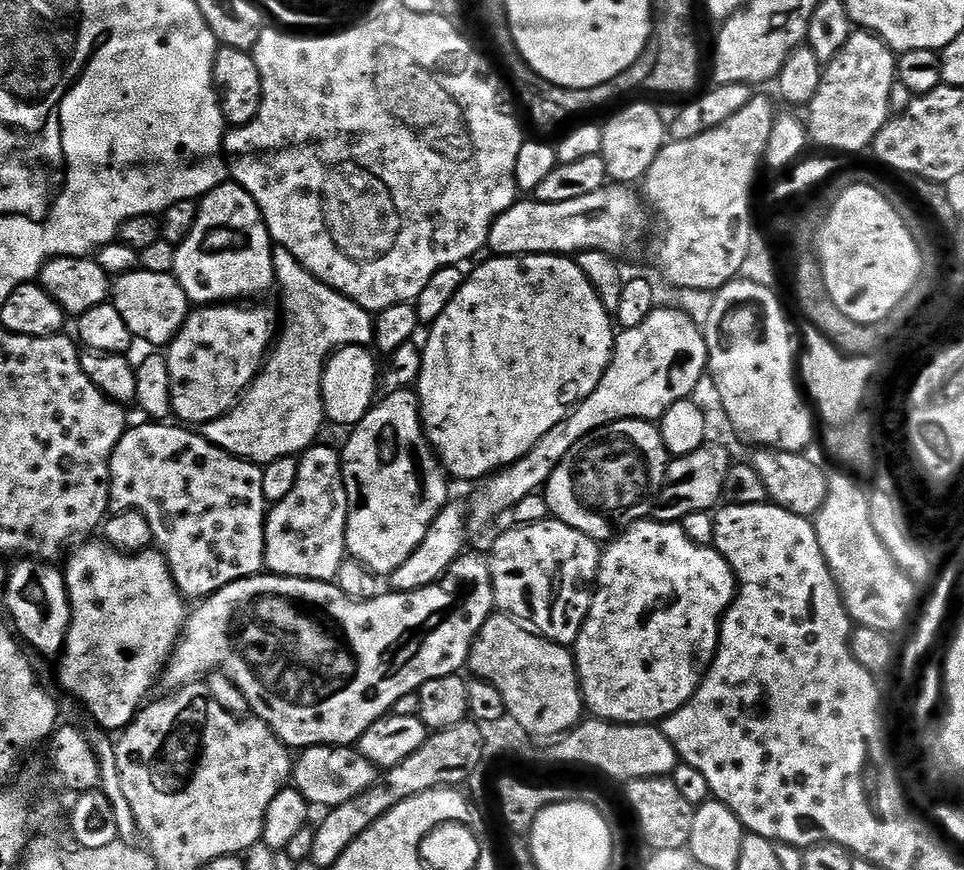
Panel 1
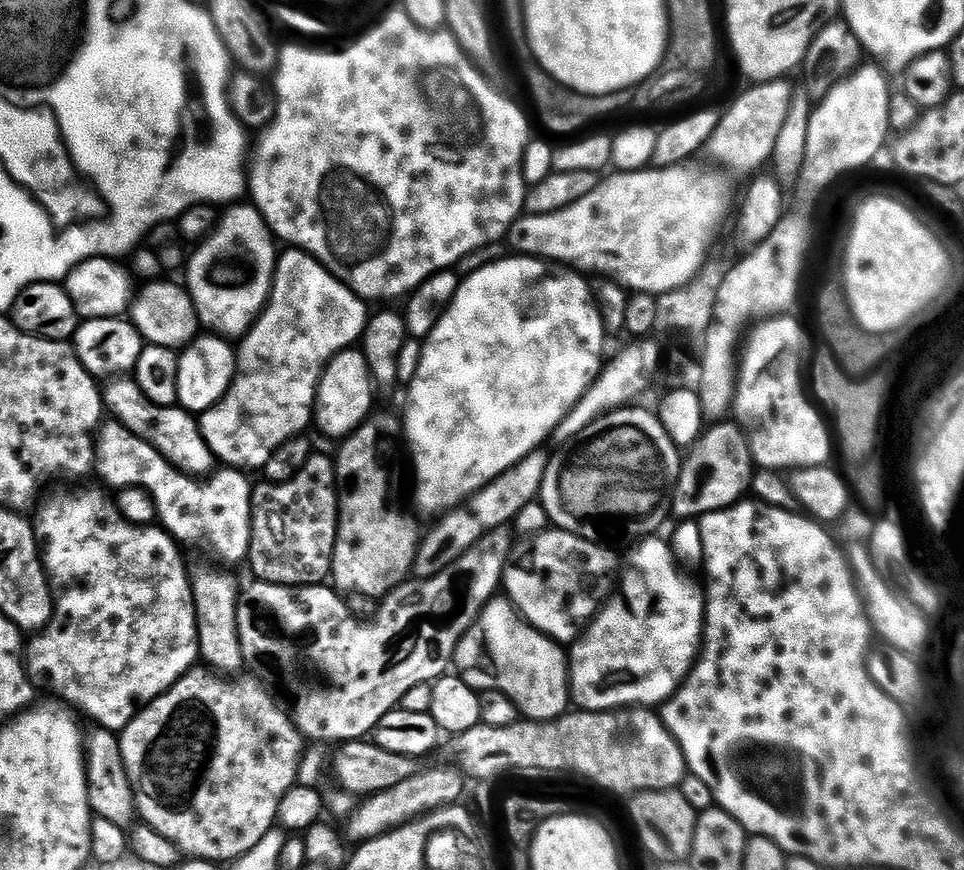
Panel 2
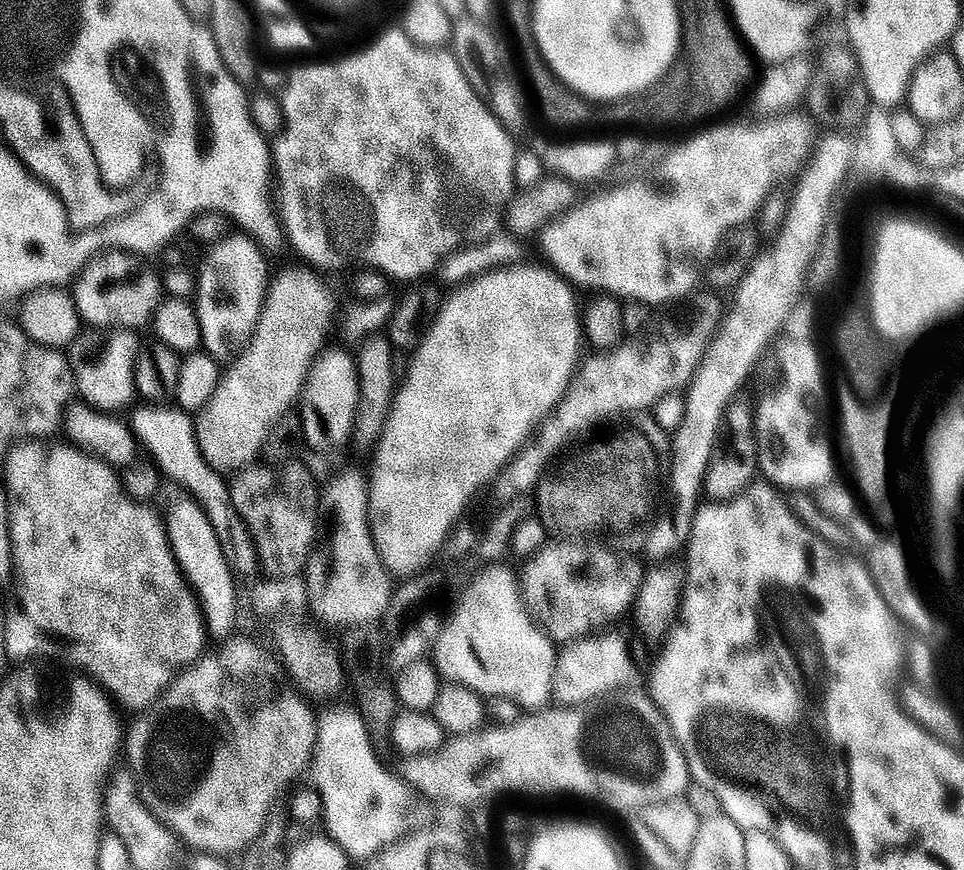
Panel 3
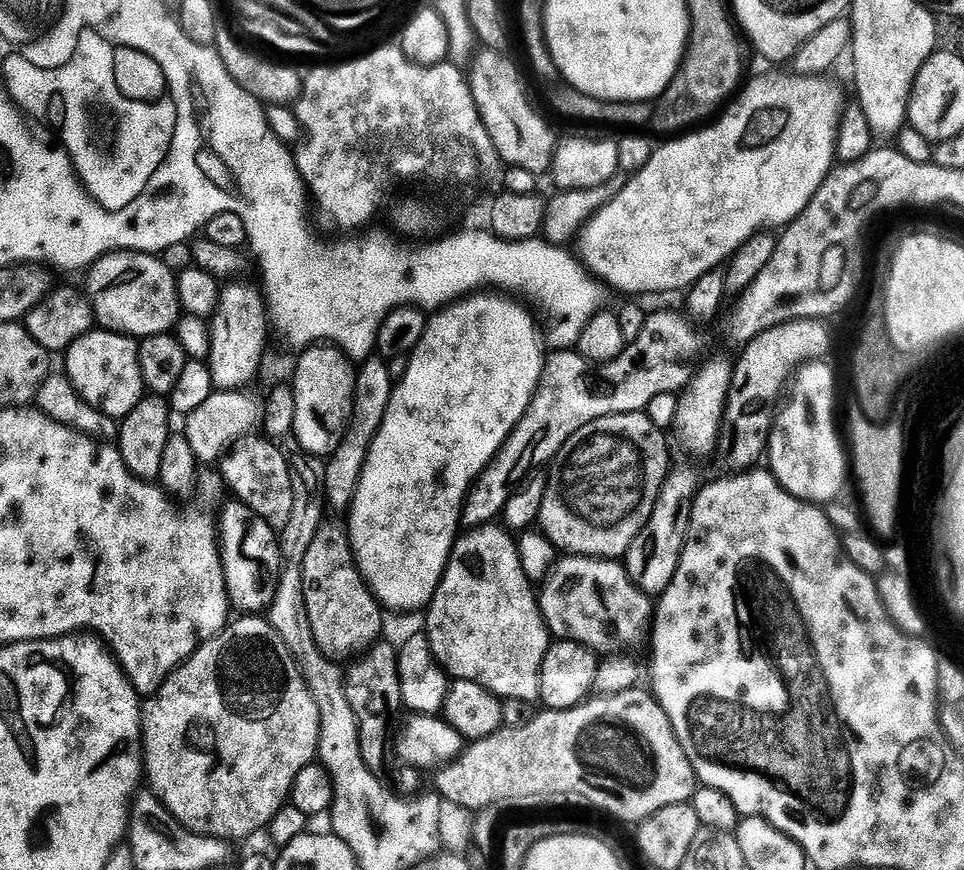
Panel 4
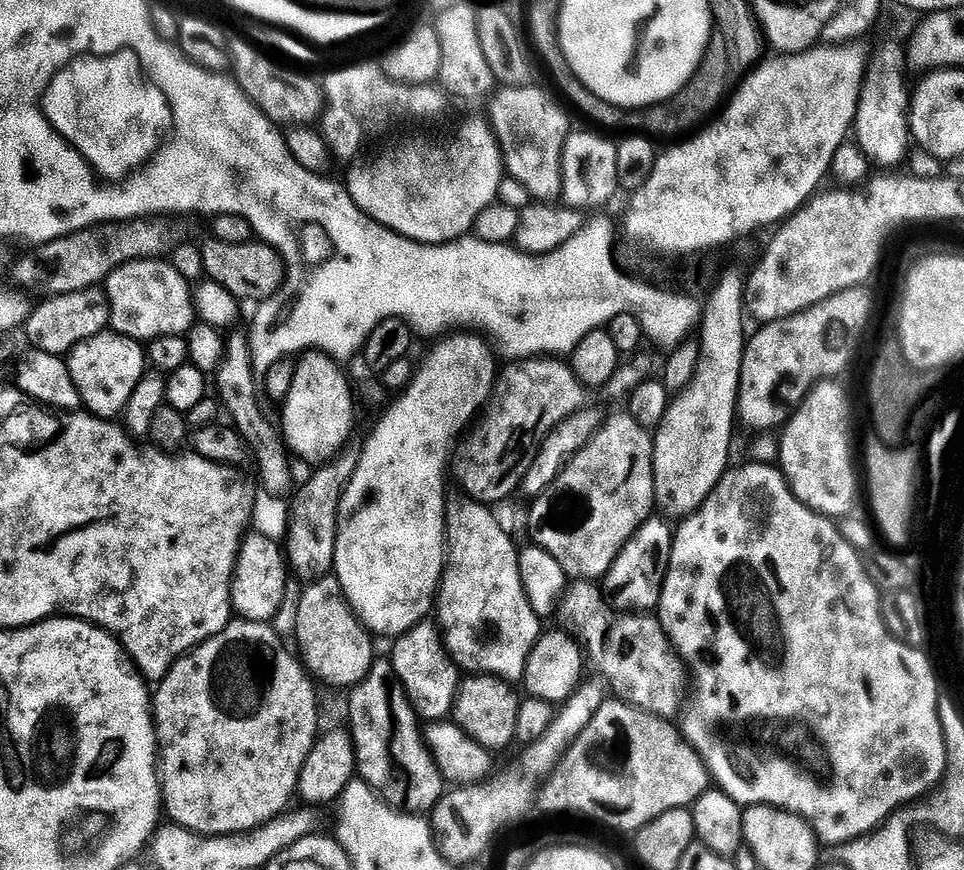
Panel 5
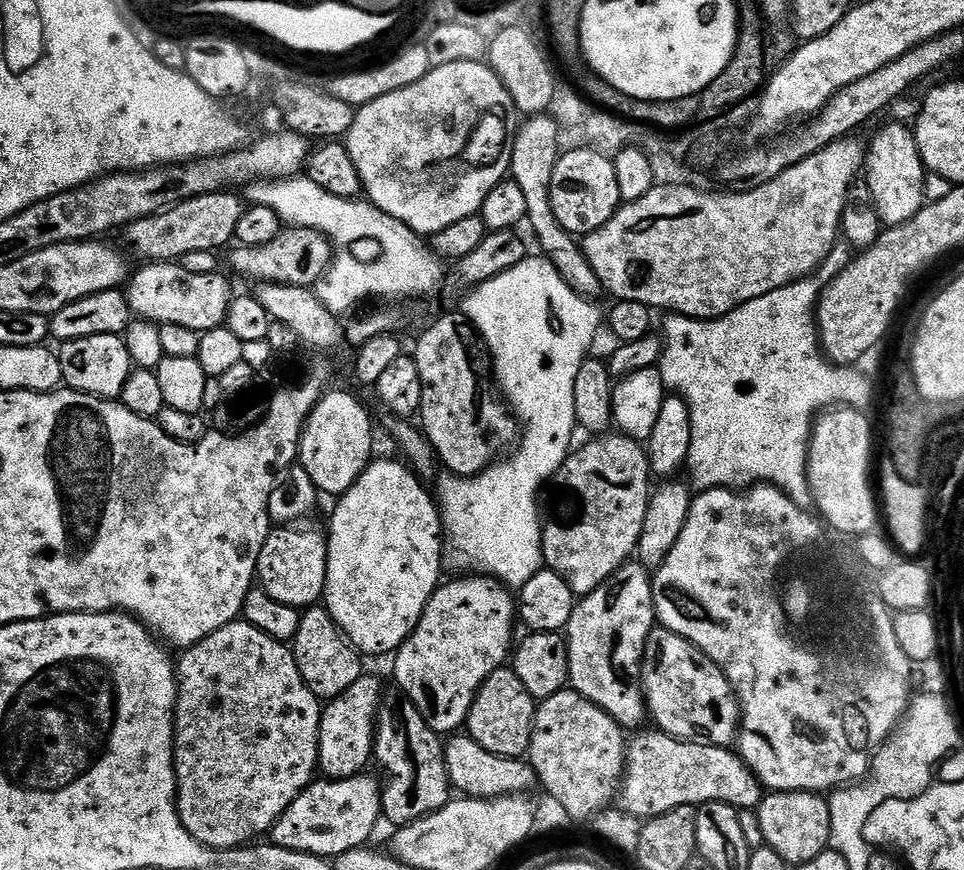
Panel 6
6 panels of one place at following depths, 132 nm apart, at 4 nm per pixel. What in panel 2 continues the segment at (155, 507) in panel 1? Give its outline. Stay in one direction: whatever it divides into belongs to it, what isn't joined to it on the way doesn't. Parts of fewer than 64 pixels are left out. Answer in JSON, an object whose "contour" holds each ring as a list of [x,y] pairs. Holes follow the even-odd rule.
{"contour":[[[108,418],[100,424],[94,436],[94,447],[96,450],[96,462],[94,465],[95,475],[100,475],[109,489],[121,490],[124,488],[144,488],[152,496],[156,506],[156,516],[165,532],[177,541],[184,539],[196,540],[203,537],[220,554],[221,558],[228,564],[245,563],[248,560],[248,547],[252,541],[252,490],[253,481],[248,481],[243,471],[239,468],[221,467],[215,473],[216,478],[211,484],[204,486],[192,479],[187,472],[182,472],[169,464],[159,450],[150,446],[142,438],[138,438],[115,418]]]}

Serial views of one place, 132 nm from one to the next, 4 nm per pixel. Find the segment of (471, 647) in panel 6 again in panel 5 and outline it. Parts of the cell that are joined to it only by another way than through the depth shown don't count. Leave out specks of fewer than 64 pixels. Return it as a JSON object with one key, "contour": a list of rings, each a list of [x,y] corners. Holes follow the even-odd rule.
{"contour":[[[432,622],[418,624],[393,644],[396,645],[392,648],[390,659],[404,689],[408,691],[408,699],[412,701],[416,715],[428,722],[443,721],[447,717],[444,715],[453,711],[456,693],[462,683],[462,672],[448,655],[441,629]]]}

